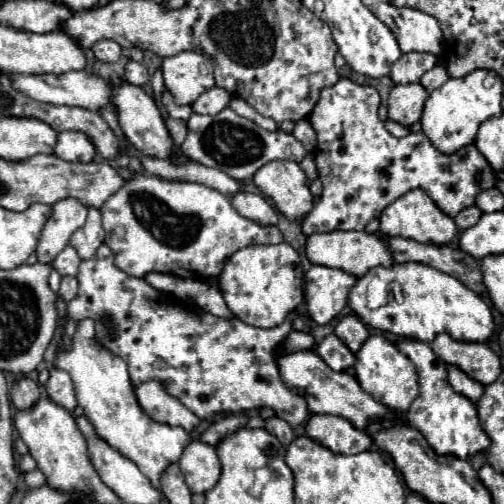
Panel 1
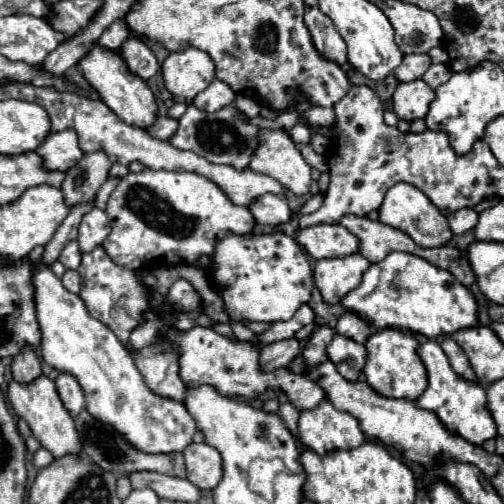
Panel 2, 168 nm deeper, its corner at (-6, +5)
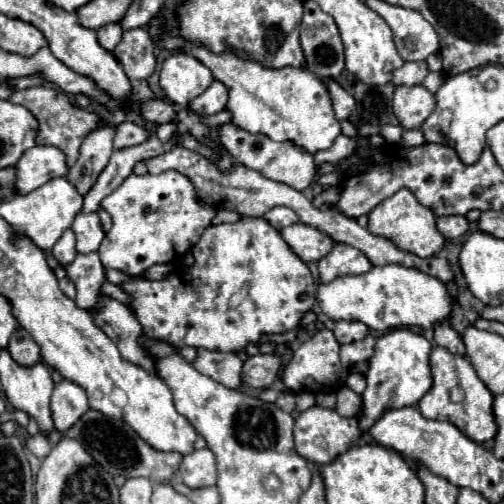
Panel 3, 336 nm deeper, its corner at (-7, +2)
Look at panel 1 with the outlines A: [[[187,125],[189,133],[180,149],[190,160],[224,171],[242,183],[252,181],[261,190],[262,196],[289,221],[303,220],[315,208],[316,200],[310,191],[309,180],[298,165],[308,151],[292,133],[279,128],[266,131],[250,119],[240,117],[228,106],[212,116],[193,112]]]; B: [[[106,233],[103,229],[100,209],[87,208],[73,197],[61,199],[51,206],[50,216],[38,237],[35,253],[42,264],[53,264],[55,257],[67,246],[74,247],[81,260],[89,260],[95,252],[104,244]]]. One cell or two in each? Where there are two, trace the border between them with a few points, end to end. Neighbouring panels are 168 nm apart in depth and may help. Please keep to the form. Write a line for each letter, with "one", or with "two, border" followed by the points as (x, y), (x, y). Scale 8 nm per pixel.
A: two, border (298, 163), (287, 159), (270, 160), (252, 177), (252, 180)
B: two, border (88, 208), (85, 222), (72, 233), (68, 241), (69, 245)

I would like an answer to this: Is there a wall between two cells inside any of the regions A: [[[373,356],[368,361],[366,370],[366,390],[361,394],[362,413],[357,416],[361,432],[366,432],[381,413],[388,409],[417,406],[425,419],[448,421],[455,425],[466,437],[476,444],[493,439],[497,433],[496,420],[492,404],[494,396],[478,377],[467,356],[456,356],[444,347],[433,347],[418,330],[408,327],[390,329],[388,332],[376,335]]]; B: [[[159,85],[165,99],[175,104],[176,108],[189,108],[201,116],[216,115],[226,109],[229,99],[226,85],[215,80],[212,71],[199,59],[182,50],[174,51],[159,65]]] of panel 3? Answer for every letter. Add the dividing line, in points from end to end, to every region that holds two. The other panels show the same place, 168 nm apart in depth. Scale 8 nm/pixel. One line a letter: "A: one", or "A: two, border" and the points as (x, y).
A: two, border (433, 347), (428, 355), (432, 383), (430, 388), (419, 399), (417, 405)
B: two, border (215, 80), (198, 94), (187, 107)

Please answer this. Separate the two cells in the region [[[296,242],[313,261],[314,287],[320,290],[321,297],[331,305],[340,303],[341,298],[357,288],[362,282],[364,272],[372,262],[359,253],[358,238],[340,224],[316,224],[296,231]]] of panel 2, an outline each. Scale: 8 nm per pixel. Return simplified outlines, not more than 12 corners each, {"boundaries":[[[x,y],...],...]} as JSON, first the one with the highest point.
{"boundaries":[[[340,224],[296,231],[309,260],[347,257],[358,238]],[[358,251],[313,262],[314,287],[336,305],[371,264]]]}

